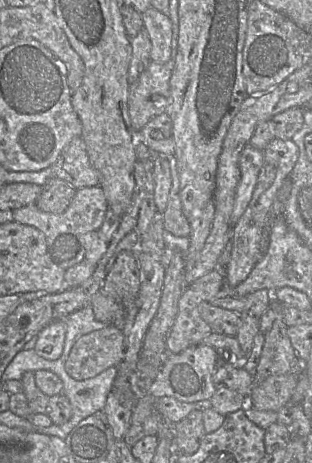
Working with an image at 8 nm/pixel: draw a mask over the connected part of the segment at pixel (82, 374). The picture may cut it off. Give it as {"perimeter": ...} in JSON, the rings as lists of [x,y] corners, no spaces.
{"perimeter":[[[108,325],[105,328],[82,335],[72,346],[65,361],[65,371],[77,381],[93,378],[104,370],[118,366],[124,358],[124,336],[120,328]]]}

